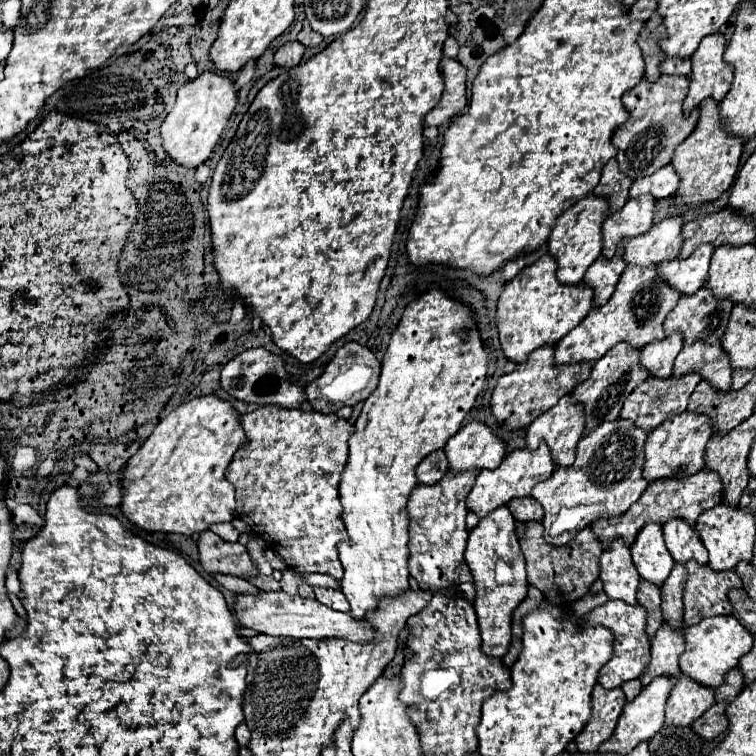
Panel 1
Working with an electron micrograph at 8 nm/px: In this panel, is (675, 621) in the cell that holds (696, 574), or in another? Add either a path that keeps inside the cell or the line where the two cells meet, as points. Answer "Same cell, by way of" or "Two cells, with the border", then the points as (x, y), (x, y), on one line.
Two cells, with the border (684, 626), (683, 589), (687, 578), (687, 568), (685, 567), (685, 564)

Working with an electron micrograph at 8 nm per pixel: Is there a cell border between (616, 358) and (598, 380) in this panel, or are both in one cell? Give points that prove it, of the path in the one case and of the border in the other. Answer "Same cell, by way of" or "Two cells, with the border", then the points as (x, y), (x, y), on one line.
Same cell, by way of (609, 372)

